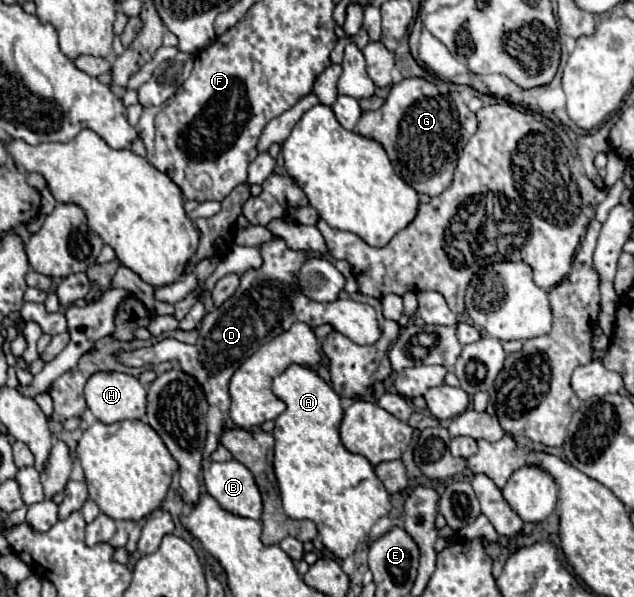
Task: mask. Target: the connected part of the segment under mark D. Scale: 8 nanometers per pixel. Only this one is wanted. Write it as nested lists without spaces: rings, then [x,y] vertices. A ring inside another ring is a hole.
[[[274,238],[258,246],[262,254],[262,268],[248,270],[240,278],[238,290],[218,308],[208,312],[200,324],[200,338],[194,346],[182,344],[174,338],[166,338],[152,348],[140,348],[128,354],[120,354],[118,360],[126,366],[144,366],[144,364],[160,364],[166,360],[180,360],[180,368],[192,374],[206,392],[208,404],[218,406],[222,412],[230,408],[230,376],[238,370],[238,366],[248,360],[262,344],[270,342],[278,334],[286,332],[294,322],[306,322],[316,328],[320,324],[332,324],[334,330],[346,334],[356,344],[374,344],[378,336],[382,336],[382,328],[378,328],[376,312],[372,306],[354,300],[334,300],[334,302],[316,302],[302,296],[298,288],[298,266],[302,266],[310,256],[304,250],[290,250],[282,238]]]

